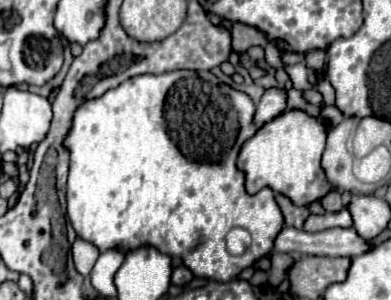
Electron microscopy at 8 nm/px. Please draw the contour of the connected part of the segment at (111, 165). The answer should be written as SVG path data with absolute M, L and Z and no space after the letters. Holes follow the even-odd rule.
M170 71L170 73L162 73L162 75L138 75L132 79L126 79L124 83L120 83L114 89L108 89L102 97L84 101L72 117L72 125L70 125L70 133L66 135L66 149L70 153L70 167L68 167L68 183L66 183L66 203L68 203L68 219L76 231L76 235L88 243L92 243L94 247L98 247L100 253L108 251L108 249L118 249L118 251L132 251L138 247L156 247L160 253L166 253L170 257L178 257L182 259L182 263L194 273L194 277L200 279L214 279L214 281L230 281L234 277L240 275L240 271L244 271L246 267L252 267L258 259L266 257L272 249L274 249L274 237L282 231L284 225L284 217L280 213L278 203L274 201L274 193L270 187L260 189L258 193L250 195L244 187L244 171L240 171L236 167L236 159L240 153L240 147L244 145L244 141L248 141L260 127L254 125L252 121L254 117L254 103L252 99L242 93L232 89L230 85L222 83L214 73L210 71ZM232 227L244 227L248 229L248 233L252 235L252 245L250 249L240 255L234 257L226 251L226 243L224 237Z

